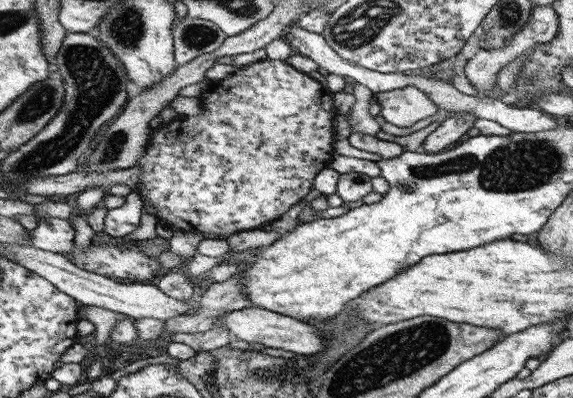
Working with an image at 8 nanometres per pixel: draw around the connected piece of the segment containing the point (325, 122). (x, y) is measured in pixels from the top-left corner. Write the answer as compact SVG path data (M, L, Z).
M261 59L255 63L245 65L244 67L237 69L233 73L229 74L227 78L223 78L223 80L212 81L208 86L206 86L201 93L200 99L200 114L196 116L187 116L187 115L179 115L175 120L169 123L163 123L156 129L153 129L150 136L150 144L146 146L146 150L144 151L144 156L141 156L137 161L137 166L139 166L139 190L137 190L141 196L142 202L145 204L149 204L151 208L155 212L157 212L157 219L158 224L160 223L163 227L173 228L173 230L181 230L181 232L199 232L199 234L204 235L205 237L211 236L211 238L221 238L221 239L228 239L232 234L235 232L241 232L243 230L255 230L268 223L271 223L278 218L280 218L283 214L285 214L291 206L295 206L295 204L299 203L309 191L313 189L314 180L317 174L319 174L320 170L325 168L329 168L331 165L332 160L334 159L335 155L335 148L333 148L334 143L336 142L335 136L335 126L333 126L333 119L337 117L338 111L335 108L334 102L334 94L329 90L326 84L322 84L319 80L314 80L310 73L304 73L297 70L293 65L289 64L287 61L284 60L271 60L271 59Z

